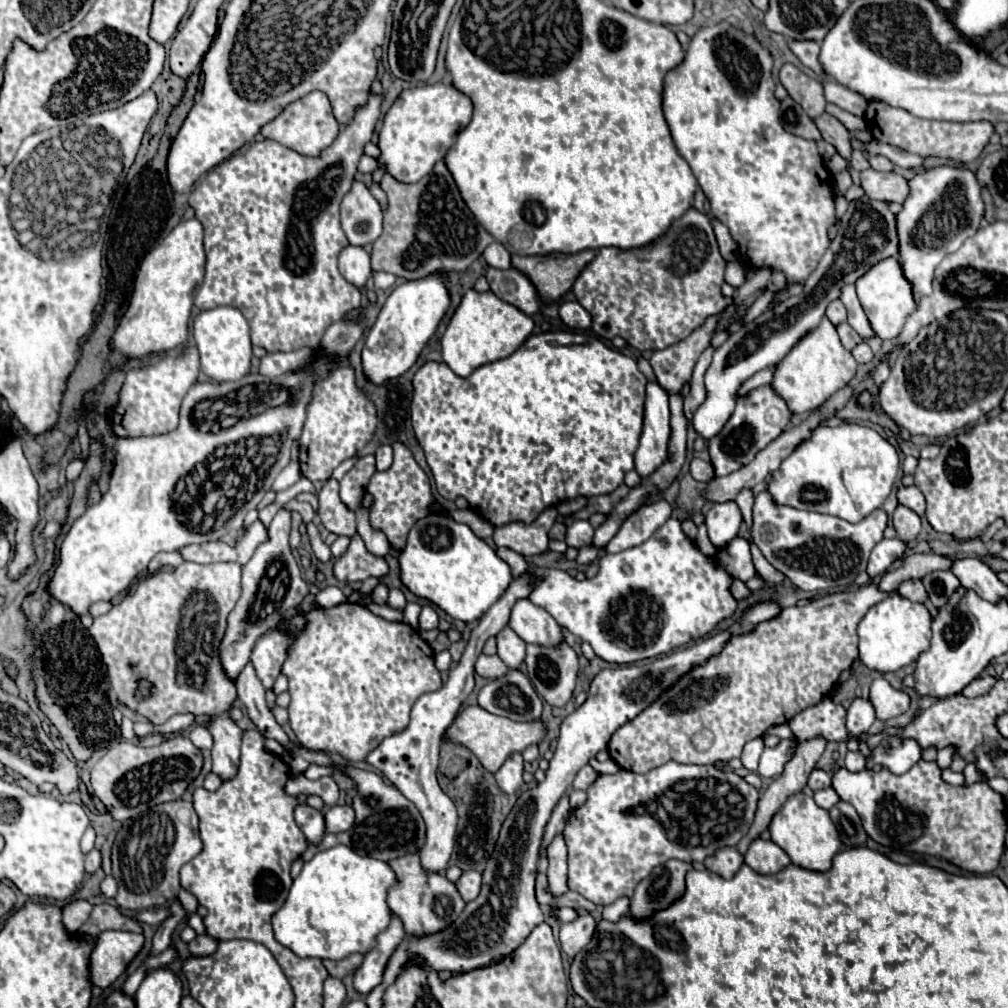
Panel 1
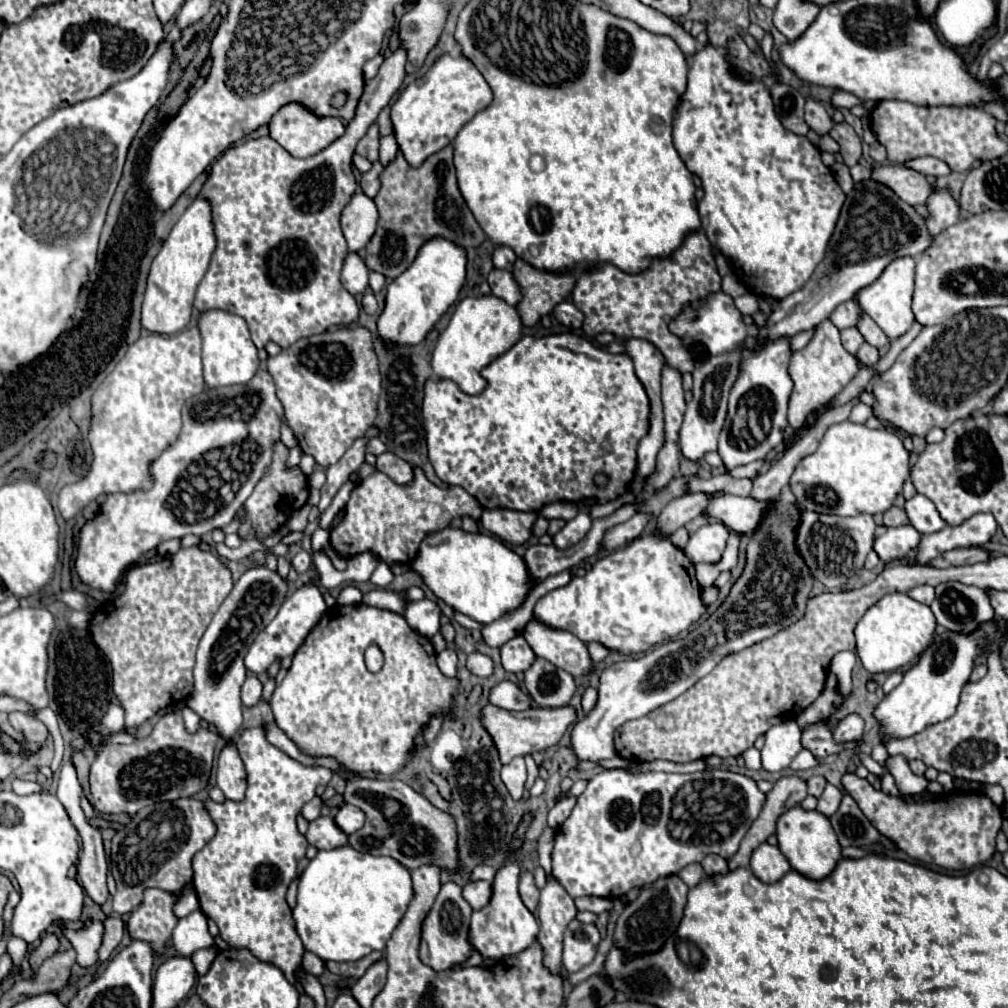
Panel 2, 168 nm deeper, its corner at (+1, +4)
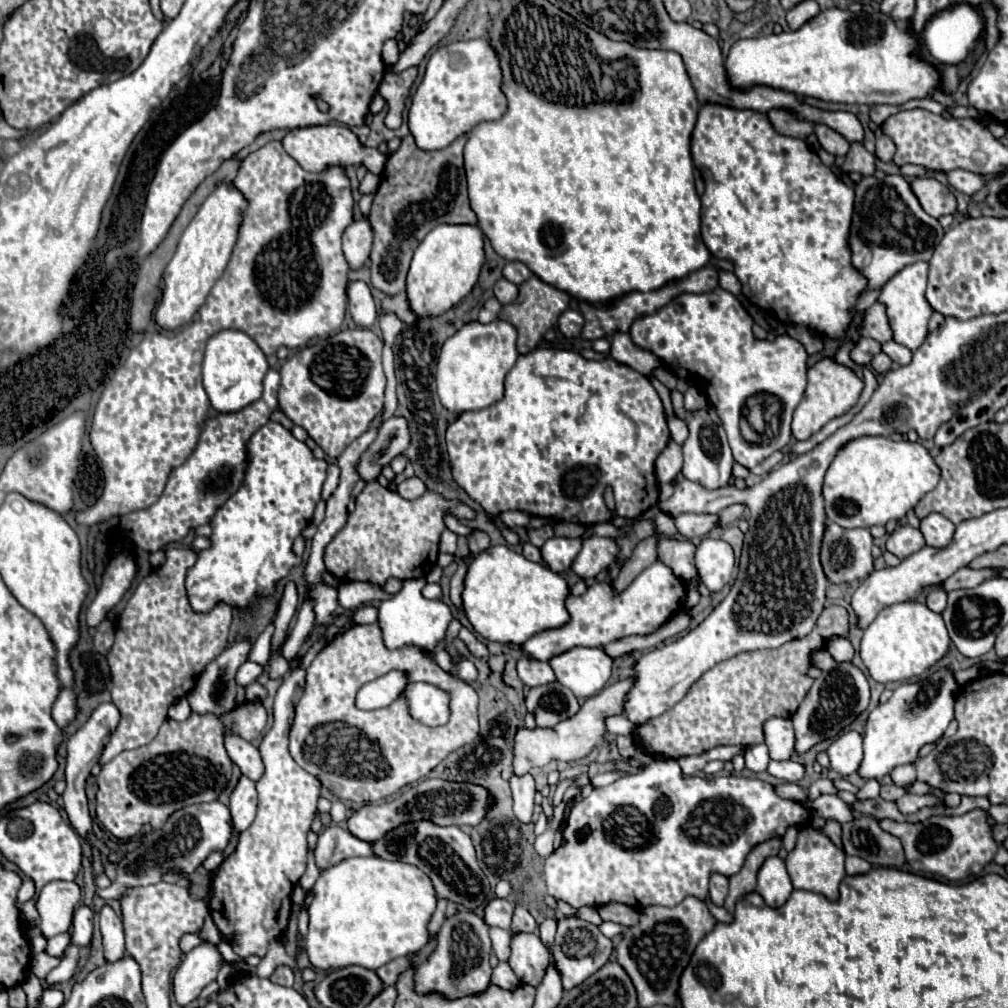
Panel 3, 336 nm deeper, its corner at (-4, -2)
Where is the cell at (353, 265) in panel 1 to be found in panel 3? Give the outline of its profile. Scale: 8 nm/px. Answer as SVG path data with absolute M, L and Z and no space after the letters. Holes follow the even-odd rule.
M364 280L348 284L348 308L356 324L370 328L376 322L376 304L370 294L370 286Z

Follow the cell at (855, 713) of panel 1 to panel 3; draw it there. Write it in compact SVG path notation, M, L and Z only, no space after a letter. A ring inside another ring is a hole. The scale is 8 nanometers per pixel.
M850 730L834 740L828 748L830 766L842 776L848 776L860 768L862 762L862 734Z

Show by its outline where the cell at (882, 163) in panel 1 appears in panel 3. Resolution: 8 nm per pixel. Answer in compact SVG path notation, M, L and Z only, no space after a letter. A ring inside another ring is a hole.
M880 136L880 140L876 142L876 156L882 160L882 162L890 162L892 156L894 156L894 144L890 138L886 136Z

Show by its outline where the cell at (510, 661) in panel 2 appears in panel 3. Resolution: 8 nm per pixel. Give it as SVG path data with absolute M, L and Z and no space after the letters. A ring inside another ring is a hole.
M522 654L522 658L516 662L516 668L518 668L520 680L530 688L532 686L542 686L542 684L548 684L548 682L556 680L556 676L554 676L548 662L530 658L526 654Z

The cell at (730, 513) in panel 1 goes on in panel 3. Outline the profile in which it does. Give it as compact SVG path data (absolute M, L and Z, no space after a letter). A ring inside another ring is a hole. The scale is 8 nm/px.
M704 538L696 546L694 562L702 584L710 592L718 592L732 576L734 552L732 546L720 538Z

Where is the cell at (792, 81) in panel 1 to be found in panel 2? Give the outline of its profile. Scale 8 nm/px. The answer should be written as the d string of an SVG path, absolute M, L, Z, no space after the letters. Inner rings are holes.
M813 98L807 100L805 104L805 122L809 124L811 130L815 130L819 136L827 134L833 128L833 120L827 114L827 110Z

